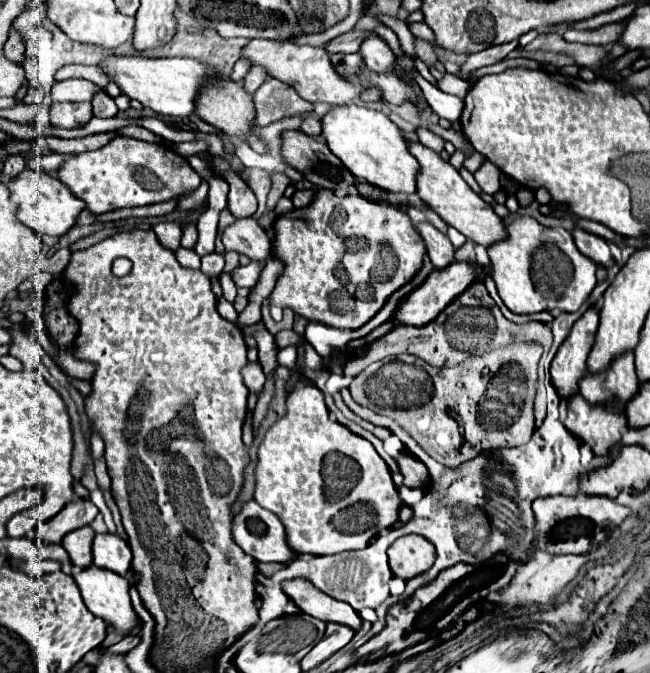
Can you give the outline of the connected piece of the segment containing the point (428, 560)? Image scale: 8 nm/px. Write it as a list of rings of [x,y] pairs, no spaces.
[[[403,535],[389,547],[389,567],[393,575],[411,579],[425,573],[435,561],[435,547],[419,535]]]

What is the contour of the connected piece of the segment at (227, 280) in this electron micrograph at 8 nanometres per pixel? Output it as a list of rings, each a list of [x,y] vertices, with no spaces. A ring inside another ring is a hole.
[[[223,272],[219,278],[219,282],[222,288],[223,297],[230,302],[233,302],[237,296],[237,287],[232,281],[230,274]]]

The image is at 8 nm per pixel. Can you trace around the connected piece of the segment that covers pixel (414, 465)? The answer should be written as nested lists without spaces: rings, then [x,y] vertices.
[[[403,451],[399,457],[395,457],[399,471],[403,475],[403,485],[407,487],[423,487],[429,479],[427,467],[421,461],[415,461],[415,457],[411,457],[407,451]]]

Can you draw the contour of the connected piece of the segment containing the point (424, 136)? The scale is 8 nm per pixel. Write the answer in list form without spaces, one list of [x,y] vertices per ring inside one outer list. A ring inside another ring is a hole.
[[[419,127],[417,129],[417,135],[419,135],[419,141],[425,145],[425,147],[429,147],[429,149],[433,149],[435,153],[441,153],[441,149],[443,149],[443,139],[439,137],[439,135],[435,135],[435,133],[431,133],[429,129],[425,129],[425,127]]]

